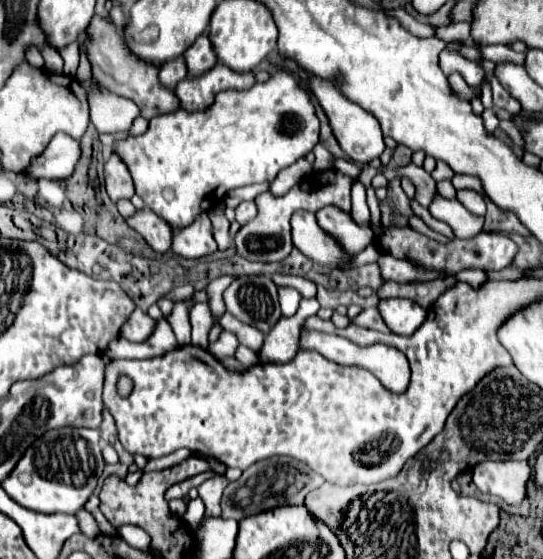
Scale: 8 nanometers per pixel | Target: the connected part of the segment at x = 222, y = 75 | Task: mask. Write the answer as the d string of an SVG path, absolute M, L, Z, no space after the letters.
M218 62L212 70L208 70L202 76L196 78L184 78L182 82L178 82L176 88L176 96L182 102L182 108L186 112L198 112L198 110L206 110L212 102L214 96L222 90L228 88L236 88L236 90L246 90L254 84L254 72L236 72L232 68L228 68L226 64Z

